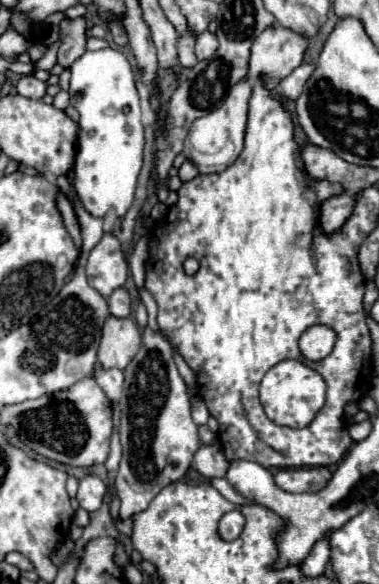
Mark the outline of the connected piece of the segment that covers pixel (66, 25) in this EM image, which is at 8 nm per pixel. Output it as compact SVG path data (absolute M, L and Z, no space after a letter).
M63 18L59 22L61 28L61 46L57 54L57 64L69 68L83 52L87 44L87 18Z

